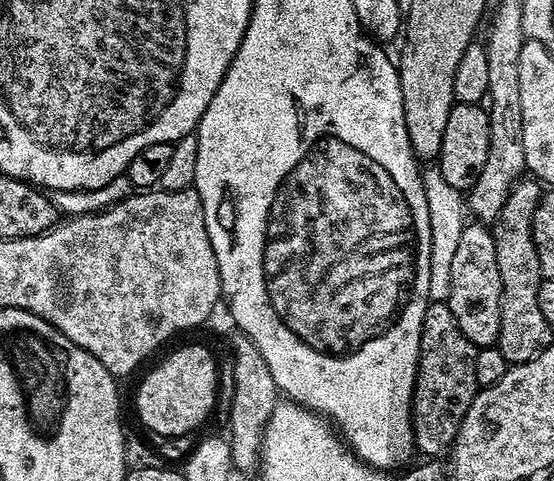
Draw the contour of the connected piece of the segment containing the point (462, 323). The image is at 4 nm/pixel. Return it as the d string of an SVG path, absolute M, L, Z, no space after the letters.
M465 223L450 266L450 294L446 302L454 314L454 322L458 322L458 330L477 348L491 348L499 341L502 278L498 274L492 228L487 223Z

